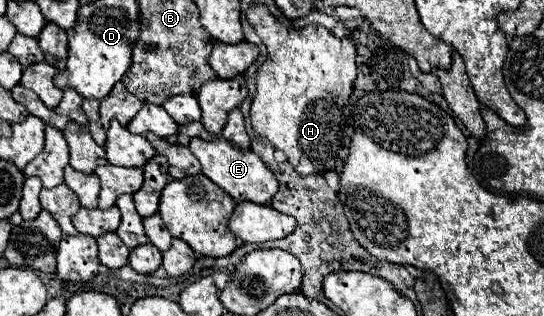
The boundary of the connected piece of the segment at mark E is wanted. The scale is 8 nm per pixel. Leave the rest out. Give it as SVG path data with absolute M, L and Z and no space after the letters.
M196 137L190 141L190 151L198 157L202 165L202 173L236 201L252 201L252 203L268 205L278 191L278 179L272 175L272 171L268 171L268 167L264 167L260 157L250 149L240 149L232 143L224 143L224 139L220 137L216 137L214 141L204 141Z

